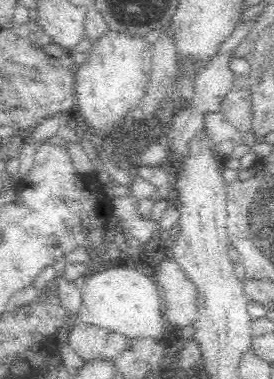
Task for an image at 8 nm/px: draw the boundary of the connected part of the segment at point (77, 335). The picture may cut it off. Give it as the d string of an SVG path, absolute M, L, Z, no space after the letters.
M80 321L68 332L69 346L84 362L99 356L114 359L125 348L127 340L122 334Z

